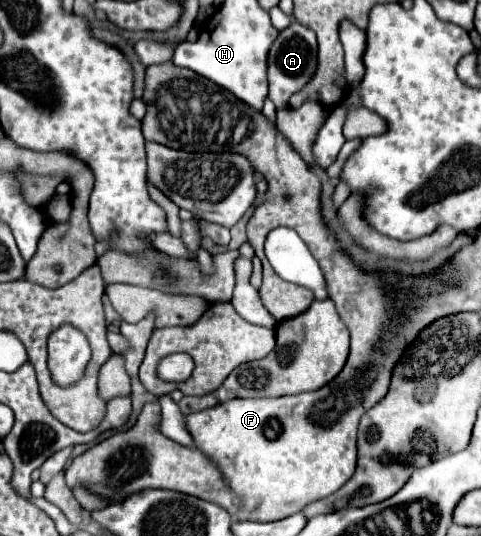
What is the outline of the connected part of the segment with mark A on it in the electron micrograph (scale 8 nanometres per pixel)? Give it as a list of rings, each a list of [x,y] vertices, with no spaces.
[[[293,23],[281,31],[281,37],[273,43],[269,51],[269,99],[275,103],[277,109],[289,107],[289,97],[301,91],[317,71],[317,39],[315,31],[301,23]]]

